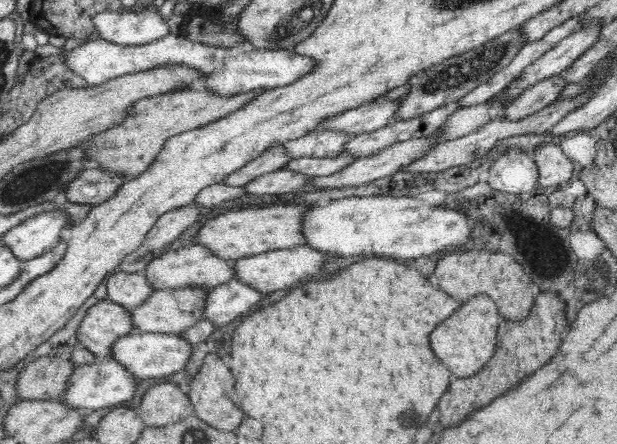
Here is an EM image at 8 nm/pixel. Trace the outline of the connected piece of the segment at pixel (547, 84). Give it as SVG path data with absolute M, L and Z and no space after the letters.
M562 73L538 81L527 87L516 99L512 99L502 113L512 121L532 115L547 105L553 104L567 84Z

